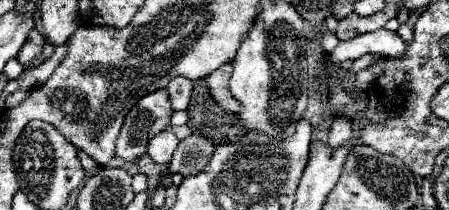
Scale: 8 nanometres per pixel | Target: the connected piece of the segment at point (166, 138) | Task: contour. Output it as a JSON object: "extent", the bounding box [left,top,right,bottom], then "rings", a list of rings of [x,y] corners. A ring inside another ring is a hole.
{"extent":[147,129,179,163],"rings":[[[165,129],[165,131],[161,131],[161,135],[155,135],[151,139],[147,153],[151,155],[151,159],[155,163],[169,163],[171,157],[173,157],[173,151],[177,149],[177,145],[179,145],[177,135],[173,131]]]}

